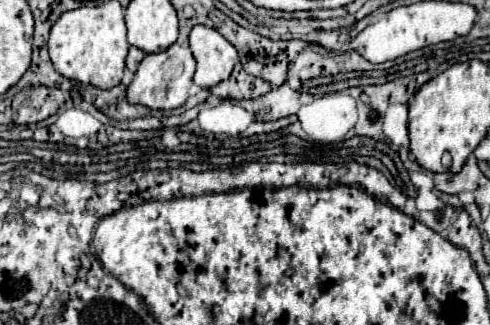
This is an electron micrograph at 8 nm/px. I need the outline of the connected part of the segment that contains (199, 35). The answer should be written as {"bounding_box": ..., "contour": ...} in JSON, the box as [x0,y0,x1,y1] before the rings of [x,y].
{"bounding_box":[189,26,239,88],"contour":[[[195,26],[189,36],[193,58],[197,60],[195,84],[201,88],[213,88],[227,80],[237,64],[239,56],[231,42],[227,42],[217,30],[207,26]]]}

